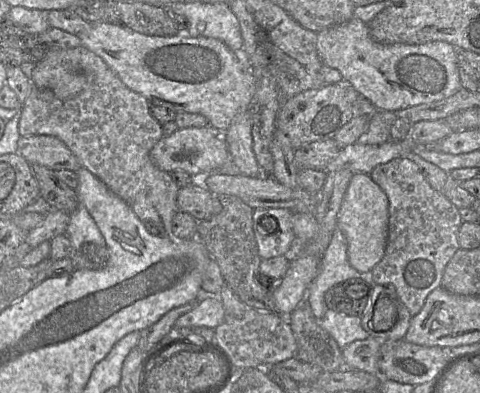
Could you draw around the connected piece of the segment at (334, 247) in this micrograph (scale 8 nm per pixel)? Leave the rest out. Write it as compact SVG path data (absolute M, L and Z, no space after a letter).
M336 226L330 244L321 258L319 271L303 297L303 300L309 303L315 318L321 320L329 310L325 303L326 292L340 283L355 278L374 285L371 272L361 273L349 264L346 239Z

